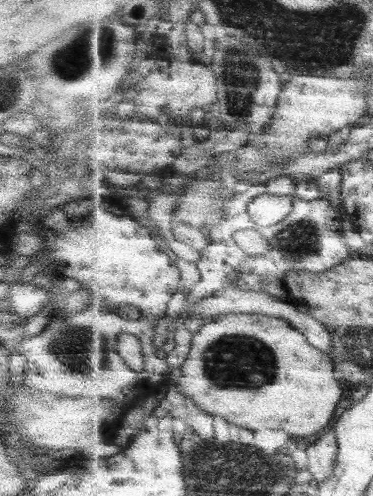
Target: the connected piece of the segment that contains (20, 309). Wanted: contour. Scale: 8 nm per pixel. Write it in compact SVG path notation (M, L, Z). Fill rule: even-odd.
M33 281L8 283L9 292L6 300L9 302L9 311L23 320L39 313L41 307L49 302L50 295L35 286Z

